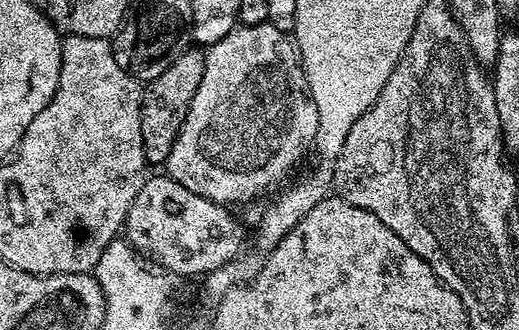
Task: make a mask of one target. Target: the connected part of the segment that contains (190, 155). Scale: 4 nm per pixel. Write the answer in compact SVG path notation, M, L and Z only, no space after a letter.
M263 23L262 25L236 26L222 37L212 47L207 48L204 60L206 69L202 73L202 81L198 85L198 93L194 93L194 101L190 101L190 113L186 113L186 121L182 121L182 129L178 133L178 141L174 141L174 149L170 149L170 157L166 164L167 178L178 181L178 185L190 189L196 197L206 197L215 203L233 205L232 203L248 203L267 191L275 192L281 186L280 182L296 167L296 162L303 157L316 142L318 133L318 109L312 100L312 94L308 88L308 82L304 76L304 62L300 59L300 48L296 40L289 32L274 29L274 25Z

